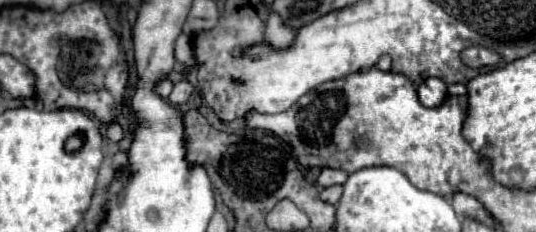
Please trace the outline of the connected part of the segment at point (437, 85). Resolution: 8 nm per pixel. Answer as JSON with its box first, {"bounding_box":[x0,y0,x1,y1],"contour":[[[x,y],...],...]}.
{"bounding_box":[417,79,447,107],"contour":[[[427,79],[419,87],[417,93],[419,93],[419,101],[425,107],[439,107],[447,99],[447,83],[441,81],[441,79]]]}

